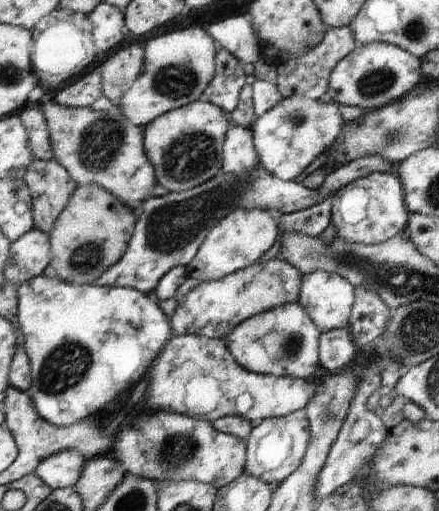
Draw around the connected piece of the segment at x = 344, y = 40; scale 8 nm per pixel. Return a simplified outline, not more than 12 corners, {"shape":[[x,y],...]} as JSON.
{"shape":[[349,26],[278,66],[283,98],[321,100],[333,68],[355,51]]}

